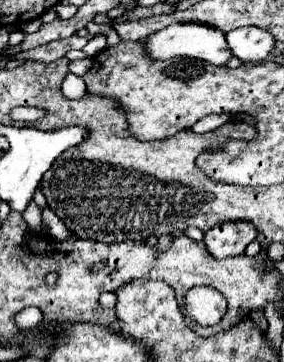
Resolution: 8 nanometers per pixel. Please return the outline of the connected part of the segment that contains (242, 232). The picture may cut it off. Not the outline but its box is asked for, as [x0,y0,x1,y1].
[204,222,256,258]

